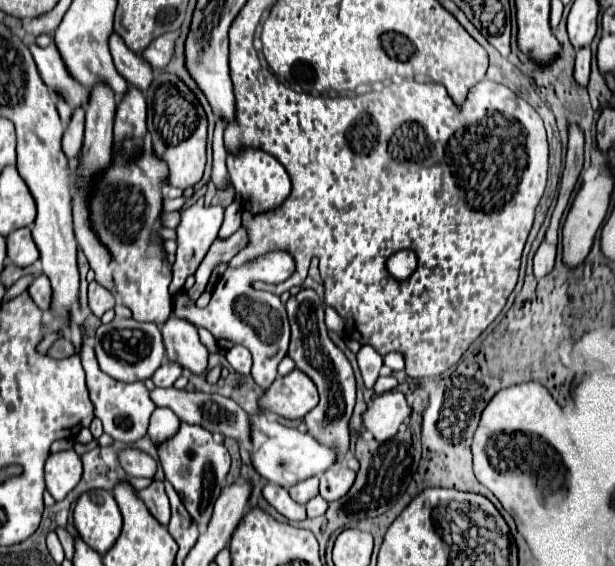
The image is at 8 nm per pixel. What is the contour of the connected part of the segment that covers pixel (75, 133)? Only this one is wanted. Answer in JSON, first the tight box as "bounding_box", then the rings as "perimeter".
{"bounding_box":[63,109,85,159],"perimeter":[[[75,109],[69,127],[63,133],[63,151],[69,159],[75,159],[83,145],[83,129],[85,129],[85,111]]]}

